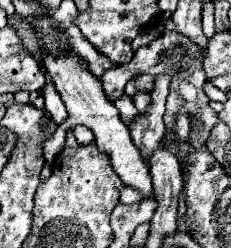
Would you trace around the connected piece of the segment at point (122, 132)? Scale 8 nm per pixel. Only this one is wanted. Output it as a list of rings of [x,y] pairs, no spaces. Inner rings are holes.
[[[43,54],[43,64],[45,64],[45,70],[51,74],[51,78],[55,82],[55,88],[61,94],[61,98],[63,98],[63,102],[67,106],[67,112],[69,112],[67,124],[59,124],[57,132],[45,142],[43,152],[45,152],[47,162],[53,162],[57,158],[57,154],[61,152],[67,128],[83,124],[83,126],[87,126],[95,134],[95,142],[99,146],[99,152],[105,152],[111,158],[111,164],[113,164],[113,170],[117,172],[117,176],[127,186],[137,190],[143,198],[153,198],[155,194],[153,194],[153,184],[151,184],[149,162],[143,160],[139,148],[133,144],[133,140],[129,136],[129,128],[121,122],[119,110],[105,96],[101,80],[95,78],[87,70],[87,66],[79,62],[79,56],[59,56],[59,58],[55,58],[55,56],[49,56],[49,54]]]

